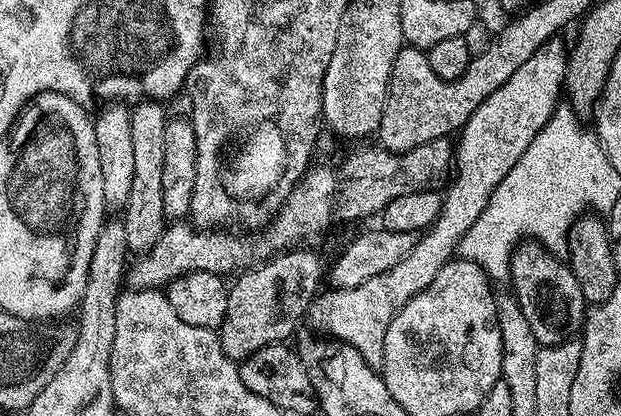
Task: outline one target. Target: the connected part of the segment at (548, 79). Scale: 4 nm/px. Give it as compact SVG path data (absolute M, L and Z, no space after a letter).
M558 39L547 41L532 55L532 59L527 59L513 73L512 79L508 79L504 87L496 87L496 91L492 91L492 95L488 95L488 99L484 99L484 103L480 103L476 111L472 111L468 123L462 126L456 137L452 176L442 193L442 213L435 219L434 224L419 236L416 247L412 247L412 251L408 251L408 255L404 255L404 259L400 259L396 267L388 267L388 271L380 271L380 275L372 275L372 279L364 279L364 283L360 283L358 287L331 288L330 293L322 291L315 297L313 312L326 316L326 325L330 328L329 336L356 347L356 351L364 355L364 359L373 369L381 370L384 363L384 335L388 335L392 319L408 303L408 299L424 291L428 283L432 283L432 279L440 275L440 267L447 265L457 254L460 239L464 239L464 231L468 231L468 227L472 227L472 223L480 219L480 211L488 207L488 199L492 191L496 191L500 179L504 179L504 175L508 175L508 171L516 167L516 159L520 159L520 155L528 151L532 139L536 139L544 123L548 123L548 119L554 116L554 110L564 97L567 62L567 46L562 46Z

